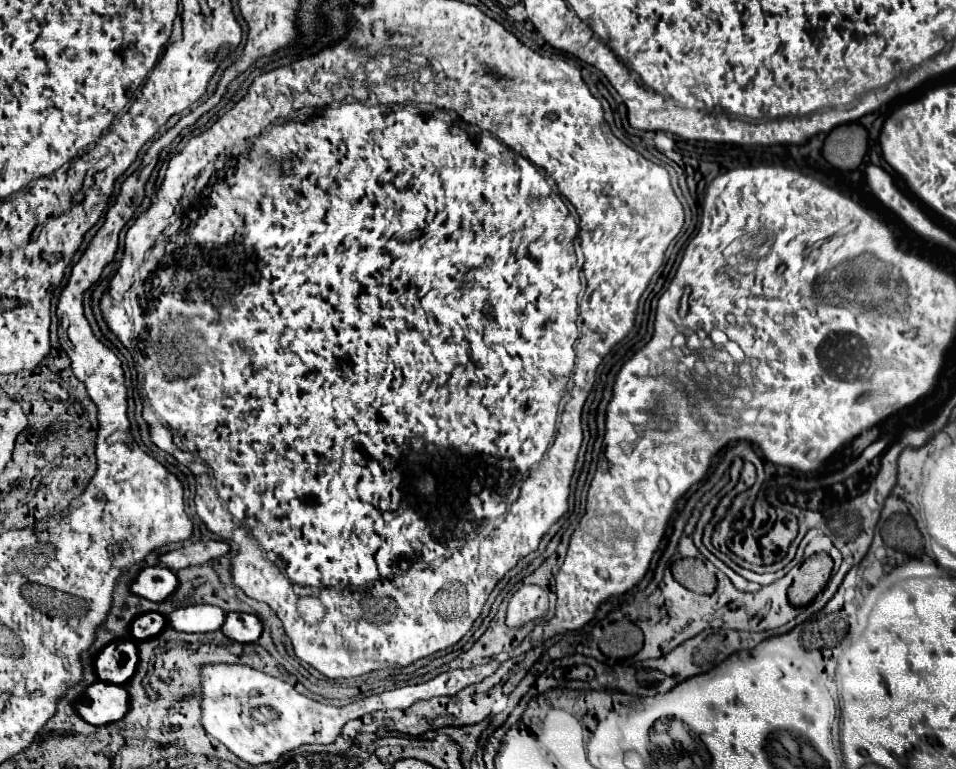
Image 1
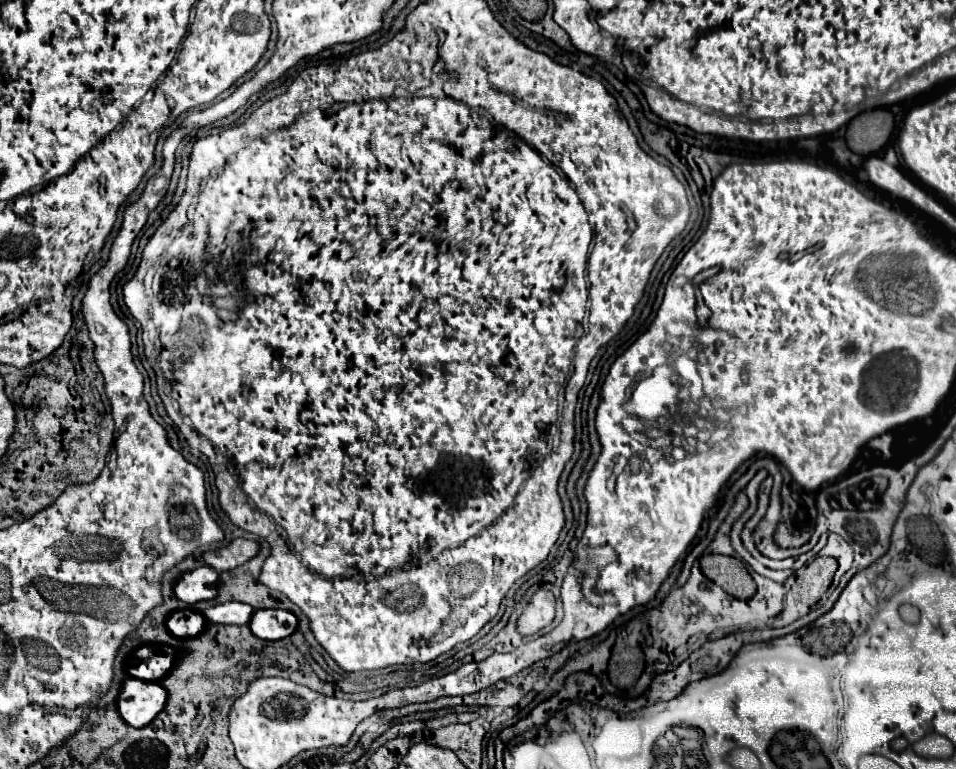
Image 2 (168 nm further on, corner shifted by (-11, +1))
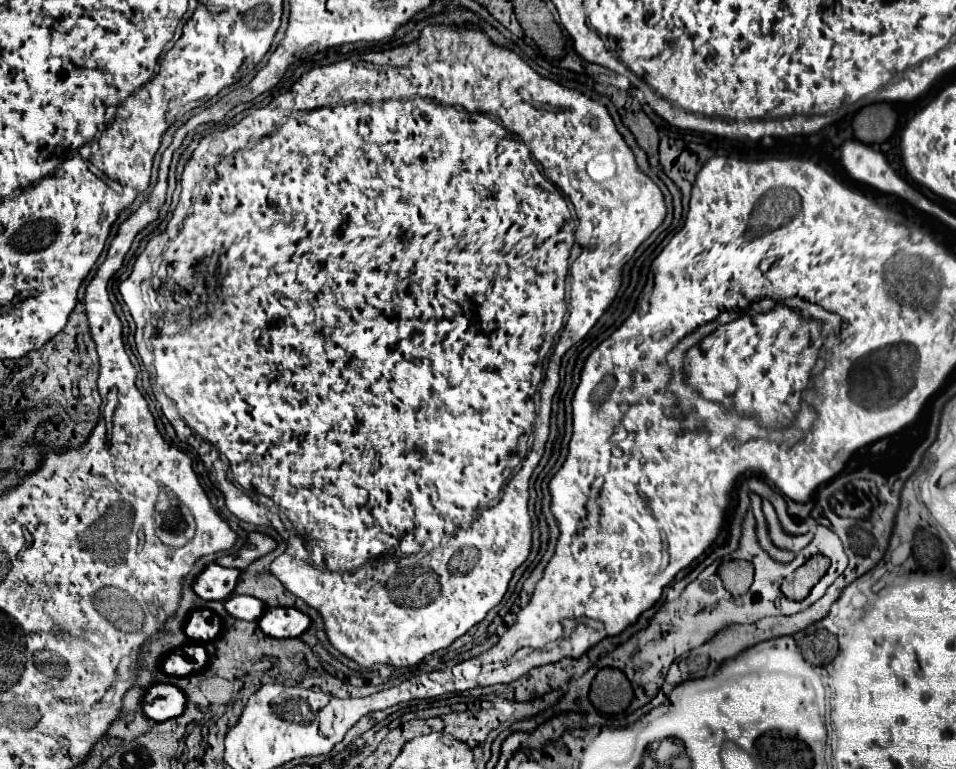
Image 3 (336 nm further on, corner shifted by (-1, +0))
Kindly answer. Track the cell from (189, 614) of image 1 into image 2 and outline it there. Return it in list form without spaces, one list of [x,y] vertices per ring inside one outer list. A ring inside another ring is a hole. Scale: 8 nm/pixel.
[[[226,602],[204,610],[204,616],[208,618],[208,622],[214,622],[214,624],[248,624],[252,614],[254,614],[254,608],[244,602]]]

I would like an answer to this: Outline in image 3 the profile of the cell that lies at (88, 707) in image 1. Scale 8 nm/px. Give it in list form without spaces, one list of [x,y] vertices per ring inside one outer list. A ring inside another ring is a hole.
[[[152,683],[140,699],[146,719],[164,721],[184,711],[184,693],[170,683]]]

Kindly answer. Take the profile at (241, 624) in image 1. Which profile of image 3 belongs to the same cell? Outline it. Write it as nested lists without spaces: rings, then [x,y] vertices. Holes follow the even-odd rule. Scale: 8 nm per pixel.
[[[268,607],[264,615],[258,619],[258,629],[276,639],[286,637],[298,637],[302,631],[306,631],[310,625],[310,619],[300,613],[298,609],[290,607]]]

